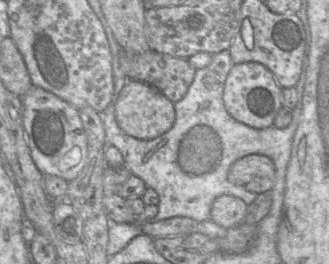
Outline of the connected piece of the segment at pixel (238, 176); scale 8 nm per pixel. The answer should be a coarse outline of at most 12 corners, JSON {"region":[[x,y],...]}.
{"region":[[266,155],[235,161],[228,179],[255,193],[270,193],[276,168]]}

